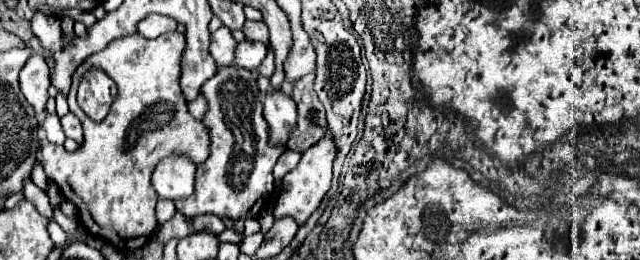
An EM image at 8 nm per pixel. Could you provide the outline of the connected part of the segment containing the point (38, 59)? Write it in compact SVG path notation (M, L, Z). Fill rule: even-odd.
M33 53L27 59L23 71L19 73L19 87L21 87L21 93L25 95L25 99L35 109L35 113L45 111L49 85L51 85L51 79L49 79L47 59L41 53Z

